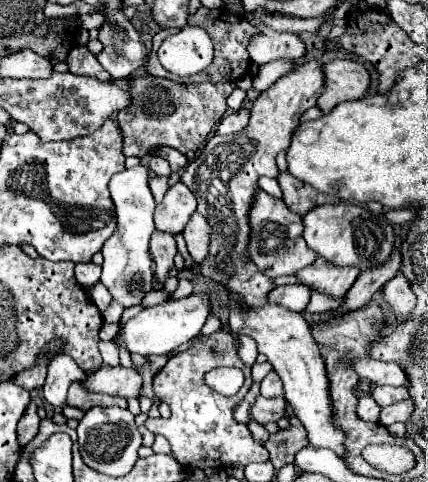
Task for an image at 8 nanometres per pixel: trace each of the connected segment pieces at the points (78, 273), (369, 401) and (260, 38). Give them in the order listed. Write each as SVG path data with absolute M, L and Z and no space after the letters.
M88 262L88 264L76 264L74 268L74 276L78 280L78 284L82 284L84 288L96 284L100 280L100 266Z
M370 394L358 396L358 418L368 420L368 422L378 422L380 406L374 402L374 398Z
M258 26L260 34L252 38L248 44L248 54L250 60L256 66L274 62L274 60L288 60L296 62L304 56L306 46L298 34L288 34L288 32L274 32L266 26Z

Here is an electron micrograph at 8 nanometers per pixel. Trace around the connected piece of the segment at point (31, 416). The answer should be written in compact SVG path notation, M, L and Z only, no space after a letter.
M30 402L24 416L18 422L18 440L22 446L26 446L38 434L38 424L40 424L40 418L36 414L36 404Z

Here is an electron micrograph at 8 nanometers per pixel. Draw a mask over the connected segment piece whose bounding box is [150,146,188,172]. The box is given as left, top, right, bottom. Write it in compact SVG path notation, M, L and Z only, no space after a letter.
M154 146L154 148L150 148L150 152L156 152L156 154L160 154L162 158L166 158L166 160L170 162L172 172L178 172L178 170L184 168L186 162L188 162L182 152L178 152L176 148L170 148L170 146Z

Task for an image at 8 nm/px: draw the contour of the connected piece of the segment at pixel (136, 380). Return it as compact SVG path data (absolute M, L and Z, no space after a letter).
M102 366L94 374L88 374L88 378L84 380L84 386L88 386L88 390L104 392L110 396L140 398L142 376L134 368Z

